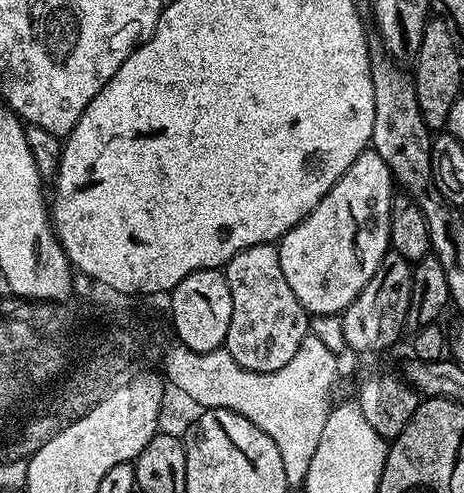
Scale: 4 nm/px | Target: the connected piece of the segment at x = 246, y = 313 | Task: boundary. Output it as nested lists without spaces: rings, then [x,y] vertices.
[[[258,244],[241,250],[225,266],[229,294],[233,294],[233,318],[229,318],[229,334],[225,350],[245,370],[272,372],[281,370],[297,346],[309,334],[309,314],[297,302],[297,294],[281,270],[281,258],[275,244]]]

